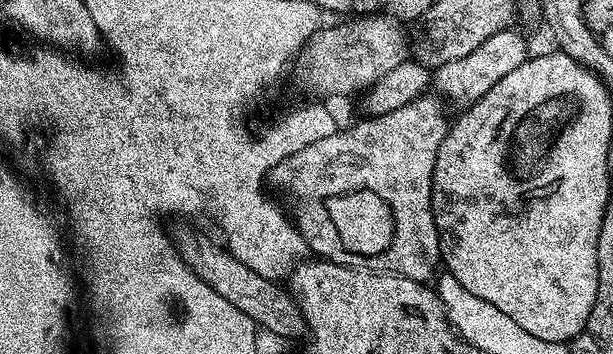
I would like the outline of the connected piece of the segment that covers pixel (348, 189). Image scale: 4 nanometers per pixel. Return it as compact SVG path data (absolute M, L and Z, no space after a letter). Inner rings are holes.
M419 96L399 110L372 116L369 121L359 121L352 129L340 128L333 135L325 135L325 139L317 139L317 143L309 143L309 147L301 147L301 151L289 155L273 170L273 181L275 177L276 183L288 189L295 200L295 227L316 258L335 262L343 255L339 245L341 237L335 233L335 219L329 211L329 201L353 195L357 187L369 183L369 187L385 187L387 197L393 203L399 203L397 253L391 253L391 257L405 263L403 275L424 283L430 282L431 276L436 276L435 264L438 266L441 258L439 232L431 210L431 184L437 153L447 134L449 119L447 121L439 106L440 98L429 96ZM407 223L419 223L421 229L405 227ZM411 237L413 241L419 237L419 247L417 243L407 243Z

